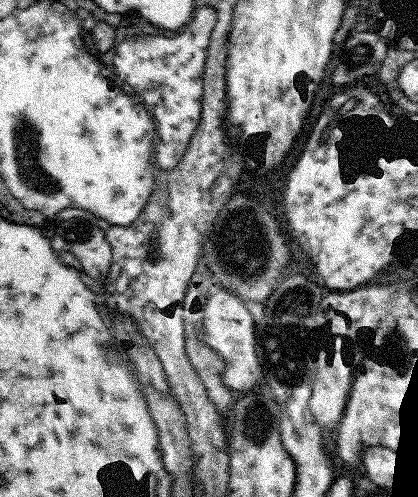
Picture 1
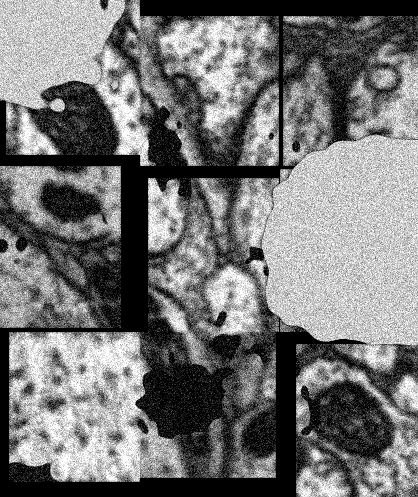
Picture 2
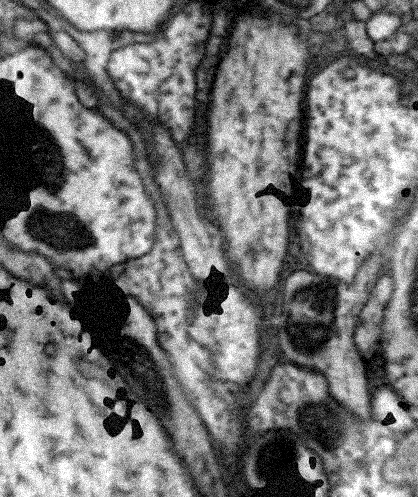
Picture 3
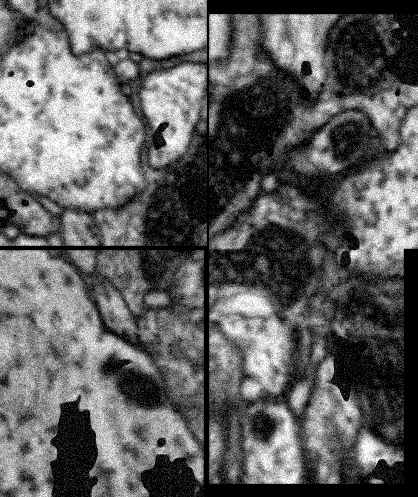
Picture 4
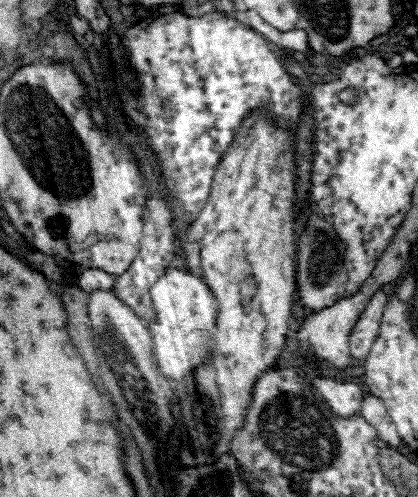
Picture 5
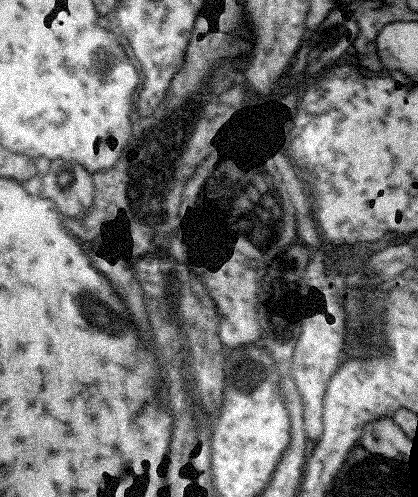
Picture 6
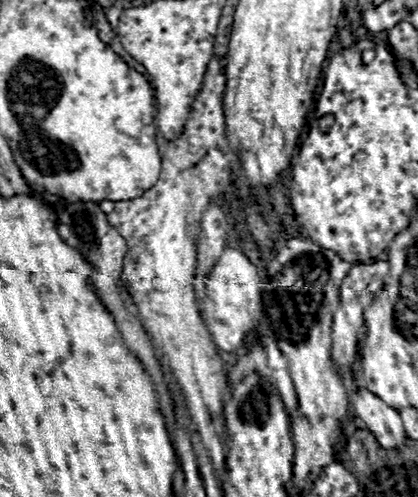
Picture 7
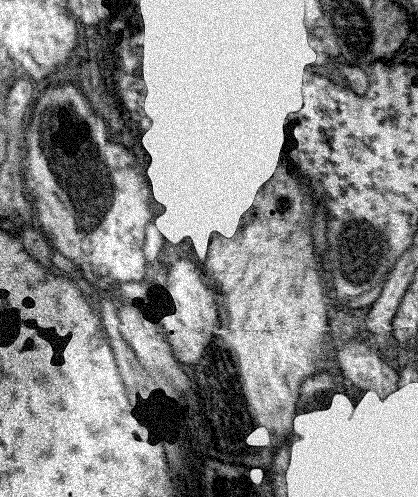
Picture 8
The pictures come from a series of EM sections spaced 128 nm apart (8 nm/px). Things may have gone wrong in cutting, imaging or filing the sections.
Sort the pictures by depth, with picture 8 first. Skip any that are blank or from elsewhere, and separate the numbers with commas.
8, 5, 2, 3, 7, 1, 6, 4

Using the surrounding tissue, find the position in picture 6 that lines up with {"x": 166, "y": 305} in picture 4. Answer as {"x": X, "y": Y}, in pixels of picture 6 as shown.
{"x": 155, "y": 235}

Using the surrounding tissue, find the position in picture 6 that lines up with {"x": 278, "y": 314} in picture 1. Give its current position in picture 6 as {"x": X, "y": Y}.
{"x": 276, "y": 267}

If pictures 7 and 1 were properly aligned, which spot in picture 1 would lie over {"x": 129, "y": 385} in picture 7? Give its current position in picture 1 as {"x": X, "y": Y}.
{"x": 125, "y": 412}

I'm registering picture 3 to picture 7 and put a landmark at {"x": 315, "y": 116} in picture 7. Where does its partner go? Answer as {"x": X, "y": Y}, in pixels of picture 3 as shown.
{"x": 303, "y": 146}

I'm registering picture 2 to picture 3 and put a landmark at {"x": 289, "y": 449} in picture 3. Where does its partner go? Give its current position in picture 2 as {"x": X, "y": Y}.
{"x": 313, "y": 448}

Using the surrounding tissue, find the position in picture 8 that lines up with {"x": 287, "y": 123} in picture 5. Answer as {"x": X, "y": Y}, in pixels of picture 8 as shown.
{"x": 308, "y": 120}

